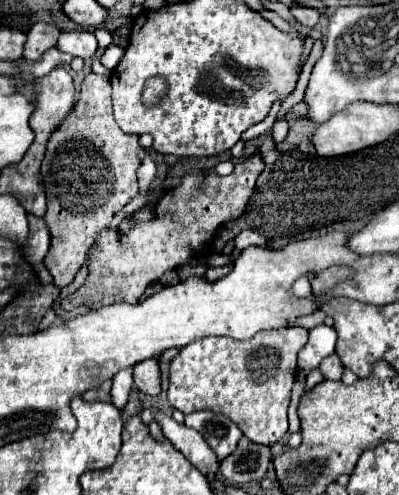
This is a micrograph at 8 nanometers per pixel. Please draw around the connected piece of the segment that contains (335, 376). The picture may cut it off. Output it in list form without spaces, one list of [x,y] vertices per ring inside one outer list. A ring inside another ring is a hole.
[[[337,356],[325,358],[325,360],[321,362],[321,366],[319,366],[319,370],[323,372],[323,376],[329,378],[329,380],[341,380],[343,368],[345,368],[345,366],[343,366],[343,362],[339,362]]]

